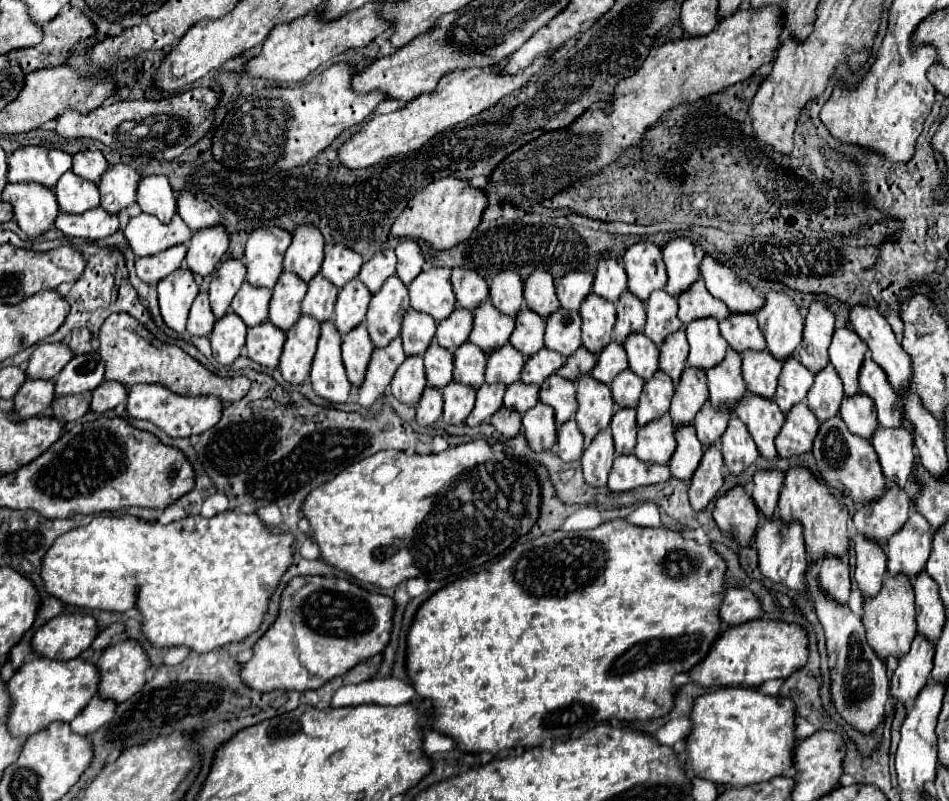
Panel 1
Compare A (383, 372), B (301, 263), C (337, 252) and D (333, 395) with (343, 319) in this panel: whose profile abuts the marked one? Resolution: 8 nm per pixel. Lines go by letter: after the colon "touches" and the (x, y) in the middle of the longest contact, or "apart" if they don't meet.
A: apart
B: apart
C: touches (347, 282)
D: touches (337, 329)

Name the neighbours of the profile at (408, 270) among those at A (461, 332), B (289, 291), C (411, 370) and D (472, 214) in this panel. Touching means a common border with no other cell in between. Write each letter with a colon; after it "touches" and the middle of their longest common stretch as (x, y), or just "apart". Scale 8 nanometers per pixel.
A: apart
B: apart
C: apart
D: touches (411, 239)

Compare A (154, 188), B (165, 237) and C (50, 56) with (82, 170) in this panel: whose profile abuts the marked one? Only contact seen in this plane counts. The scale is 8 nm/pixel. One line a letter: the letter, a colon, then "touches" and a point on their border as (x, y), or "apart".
A: apart
B: apart
C: apart

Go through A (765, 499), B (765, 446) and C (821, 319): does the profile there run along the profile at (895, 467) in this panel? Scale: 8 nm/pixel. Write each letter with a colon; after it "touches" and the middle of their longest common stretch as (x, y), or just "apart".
A: apart
B: apart
C: apart

